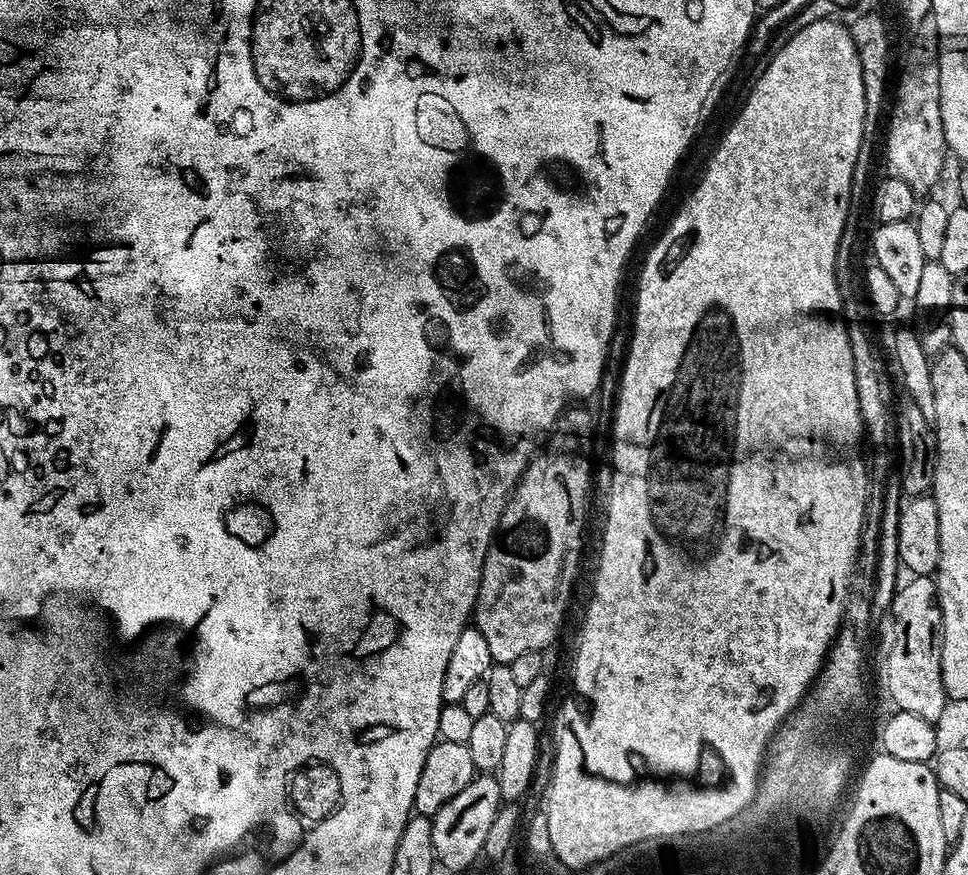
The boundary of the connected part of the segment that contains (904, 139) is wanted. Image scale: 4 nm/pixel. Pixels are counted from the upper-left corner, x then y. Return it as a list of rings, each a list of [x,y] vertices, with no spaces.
[[[929,14],[920,24],[915,25],[914,31],[916,32],[912,36],[912,64],[908,64],[904,68],[904,73],[900,76],[900,81],[895,81],[894,84],[894,96],[896,92],[896,101],[891,101],[890,112],[892,108],[892,117],[888,120],[888,145],[884,148],[884,160],[888,163],[888,169],[886,169],[887,175],[897,176],[902,182],[906,182],[906,186],[910,186],[918,194],[928,194],[932,187],[940,180],[940,175],[944,172],[944,159],[949,159],[950,153],[948,150],[948,143],[944,137],[944,131],[942,130],[942,106],[940,105],[940,39],[938,38],[938,30],[936,29],[936,19]]]

